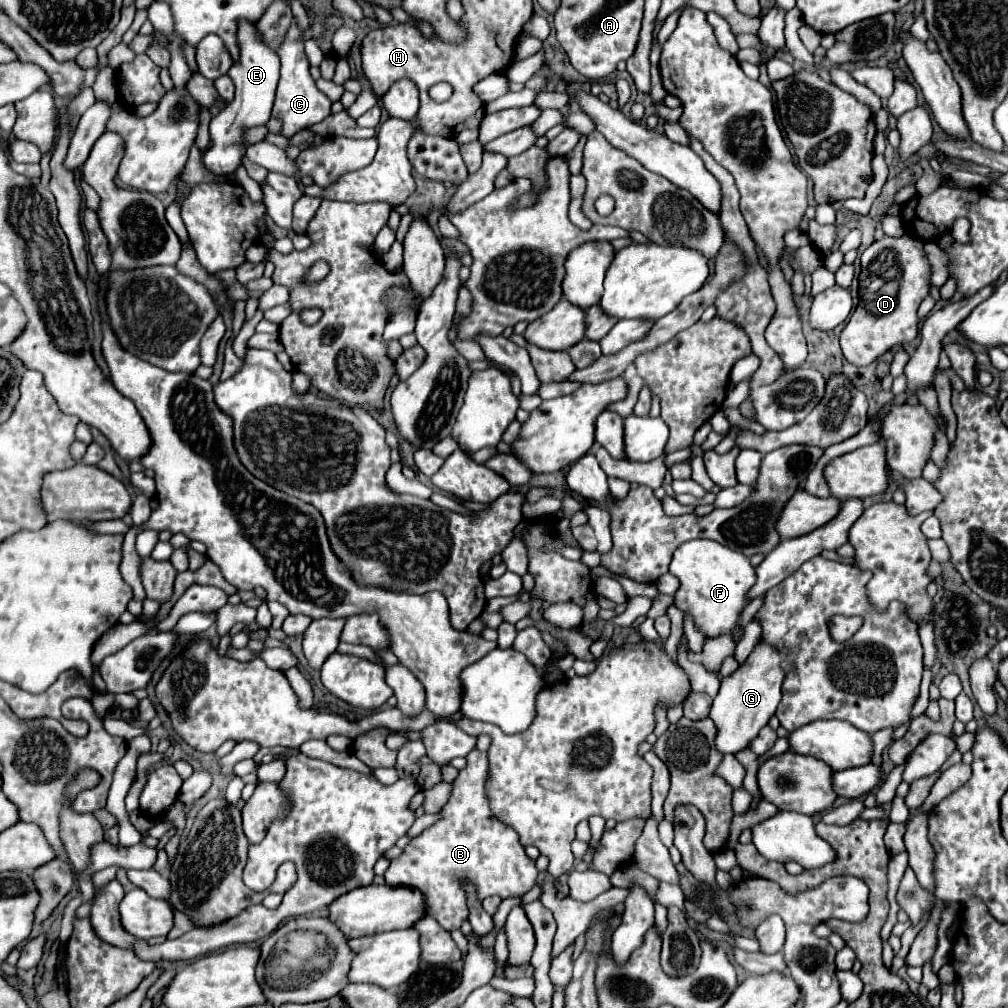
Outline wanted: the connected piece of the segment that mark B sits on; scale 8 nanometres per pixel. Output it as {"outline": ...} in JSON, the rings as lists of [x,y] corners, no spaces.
{"outline":[[[473,750],[467,756],[467,766],[459,770],[459,776],[453,782],[451,798],[441,812],[443,820],[413,838],[403,854],[391,860],[391,866],[385,872],[385,882],[389,886],[419,888],[425,894],[427,914],[433,916],[447,932],[457,930],[469,916],[463,892],[465,880],[477,886],[481,900],[487,896],[509,898],[529,892],[539,874],[535,860],[525,854],[519,834],[491,814],[489,798],[485,794],[487,770],[487,754]]]}

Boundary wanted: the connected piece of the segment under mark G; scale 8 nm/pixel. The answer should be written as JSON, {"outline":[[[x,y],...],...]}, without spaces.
{"outline":[[[759,644],[755,646],[755,650],[749,654],[747,662],[741,668],[737,668],[731,676],[721,680],[721,690],[713,698],[711,720],[715,722],[717,728],[715,746],[723,756],[737,754],[749,748],[759,730],[775,714],[777,704],[781,700],[781,684],[785,680],[785,672],[787,672],[785,658],[773,646]]]}

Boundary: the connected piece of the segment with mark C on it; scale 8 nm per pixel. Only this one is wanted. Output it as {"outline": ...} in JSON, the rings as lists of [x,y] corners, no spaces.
{"outline":[[[293,20],[291,28],[287,30],[287,36],[279,48],[279,58],[281,58],[281,80],[277,86],[277,98],[273,106],[273,116],[283,120],[283,136],[293,136],[301,128],[309,128],[323,118],[331,114],[331,100],[317,90],[315,80],[309,74],[309,60],[305,58],[303,52],[303,32],[297,28],[297,20]]]}

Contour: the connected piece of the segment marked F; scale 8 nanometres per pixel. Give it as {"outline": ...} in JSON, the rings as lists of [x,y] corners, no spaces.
{"outline":[[[691,540],[675,550],[669,572],[681,582],[681,588],[675,594],[675,606],[693,614],[703,636],[733,634],[735,638],[741,638],[743,630],[737,626],[737,620],[747,604],[745,594],[757,580],[755,568],[747,556],[737,554],[715,540]]]}

